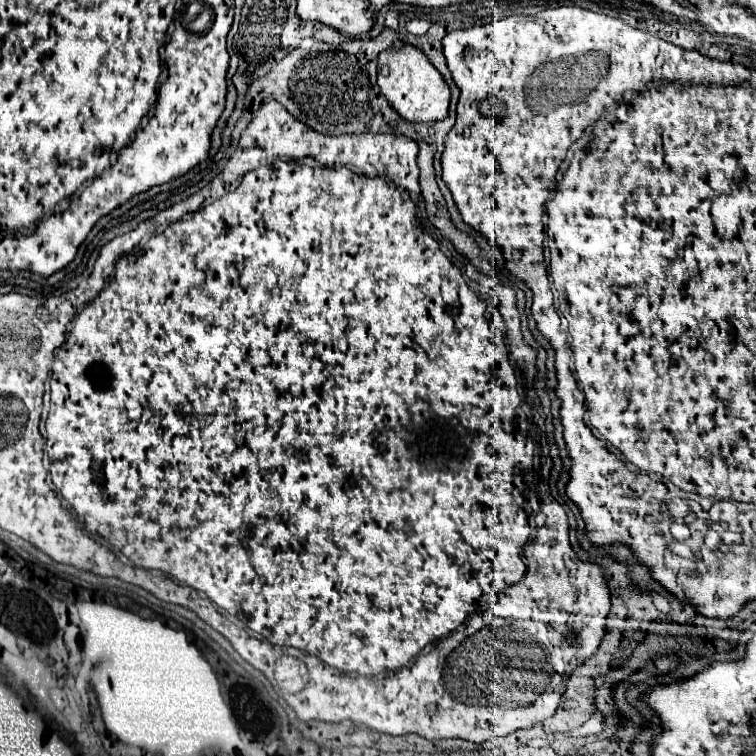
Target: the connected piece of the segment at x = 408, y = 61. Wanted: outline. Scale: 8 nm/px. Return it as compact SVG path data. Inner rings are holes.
M398 45L382 51L378 59L378 87L386 101L392 103L394 111L410 123L432 123L442 121L448 115L450 89L436 67L412 45Z

